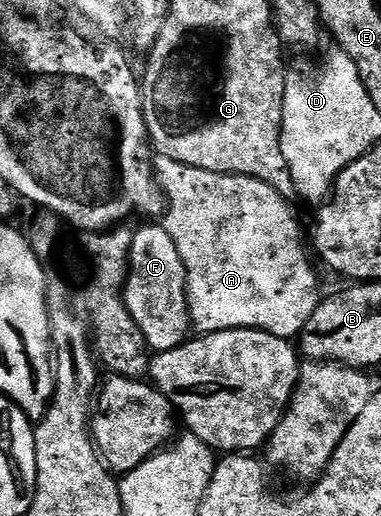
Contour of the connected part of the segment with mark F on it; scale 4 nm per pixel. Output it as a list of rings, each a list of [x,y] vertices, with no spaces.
[[[165,226],[142,227],[134,235],[134,240],[128,243],[128,274],[124,284],[124,298],[126,308],[132,313],[136,325],[140,325],[140,333],[144,333],[146,346],[151,352],[157,353],[176,349],[186,342],[191,334],[190,310],[188,309],[188,297],[186,296],[186,270],[180,261],[180,253],[168,237]]]

